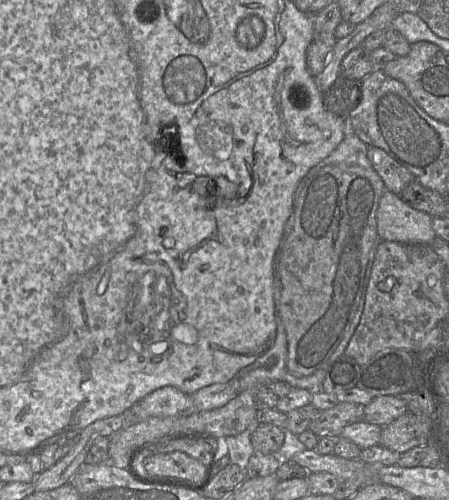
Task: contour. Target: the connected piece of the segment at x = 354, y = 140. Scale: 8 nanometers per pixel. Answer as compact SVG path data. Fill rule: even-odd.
M347 118L343 140L329 156L313 166L303 178L313 177L323 167L330 164L359 165L371 168L372 163L367 156L367 148L368 145L356 135L351 120Z

